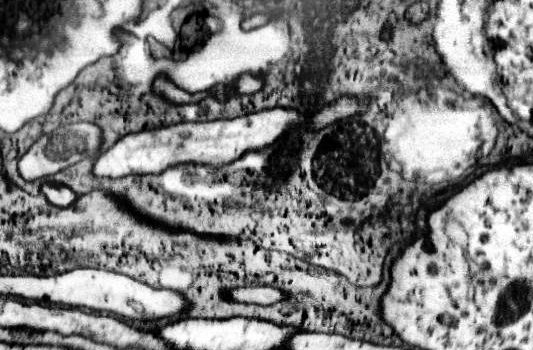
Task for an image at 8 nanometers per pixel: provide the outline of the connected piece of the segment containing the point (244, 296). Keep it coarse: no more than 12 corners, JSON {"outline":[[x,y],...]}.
{"outline":[[240,287],[232,297],[244,303],[272,305],[290,295],[274,287]]}

